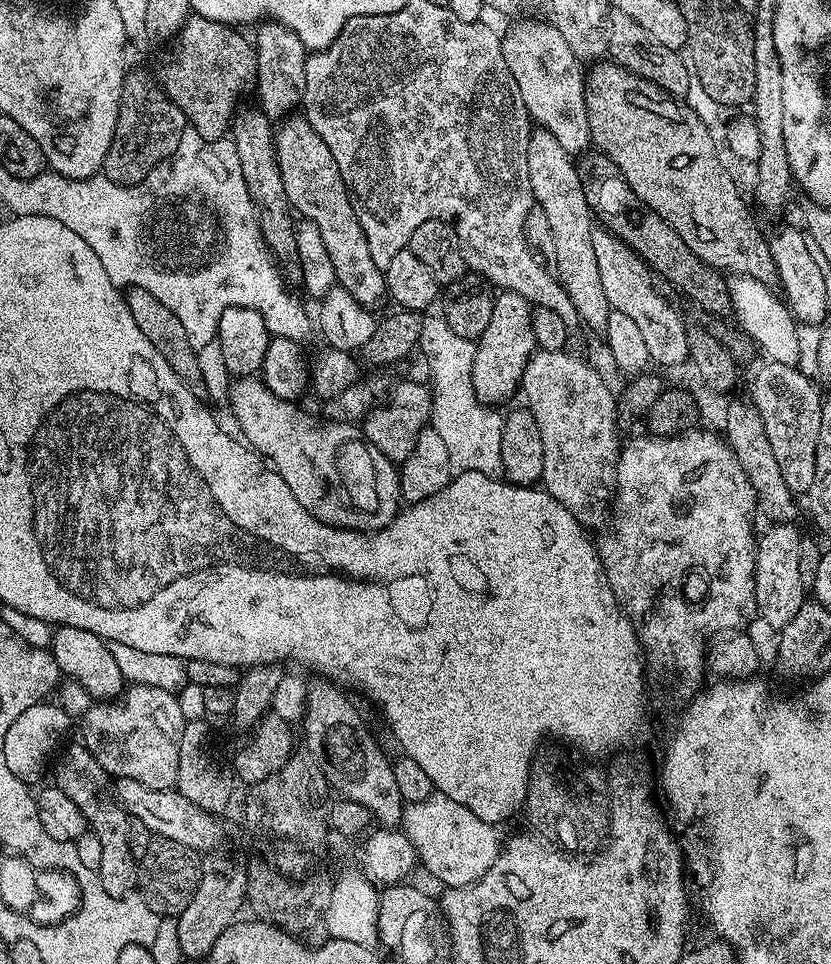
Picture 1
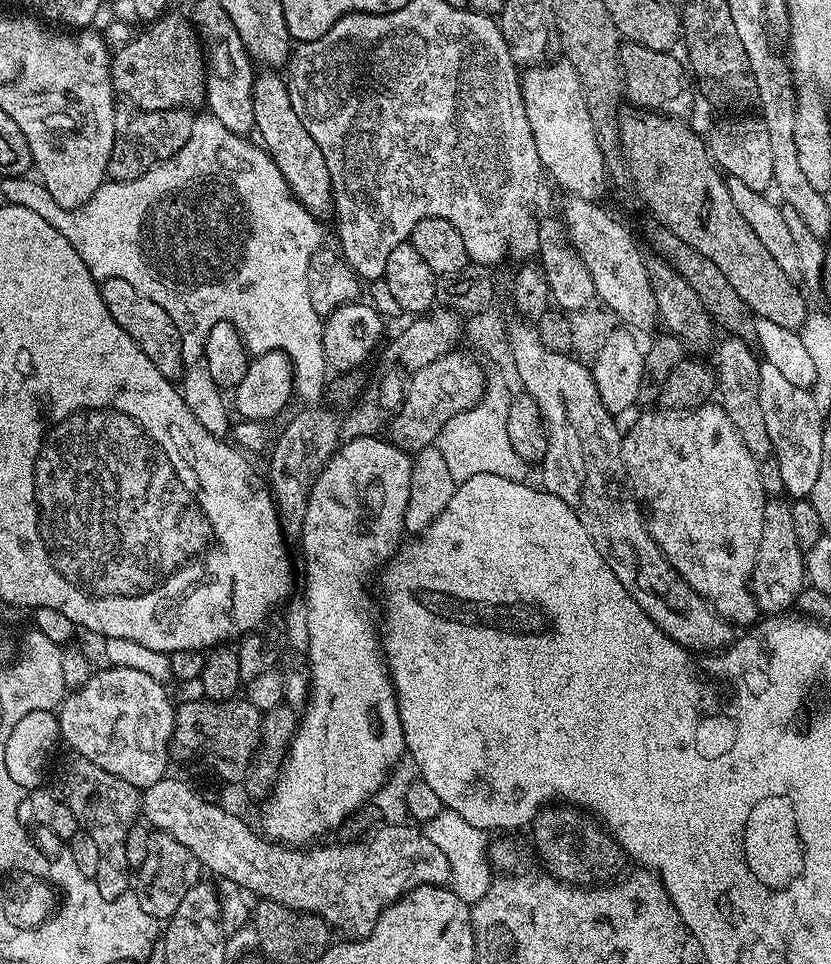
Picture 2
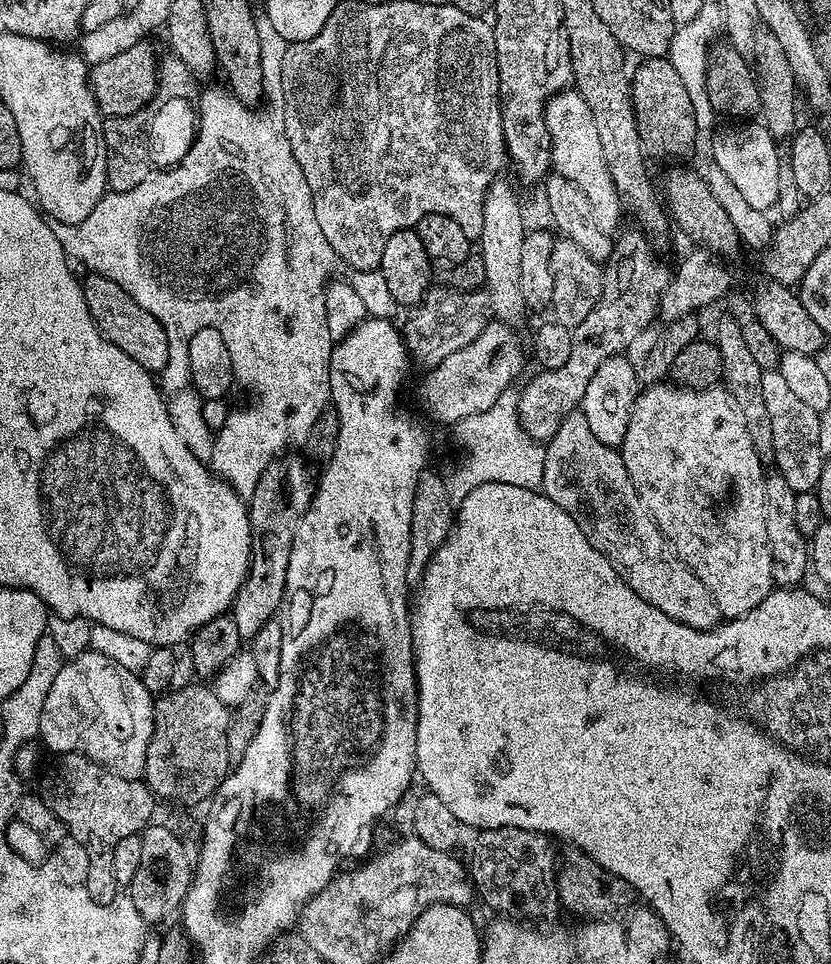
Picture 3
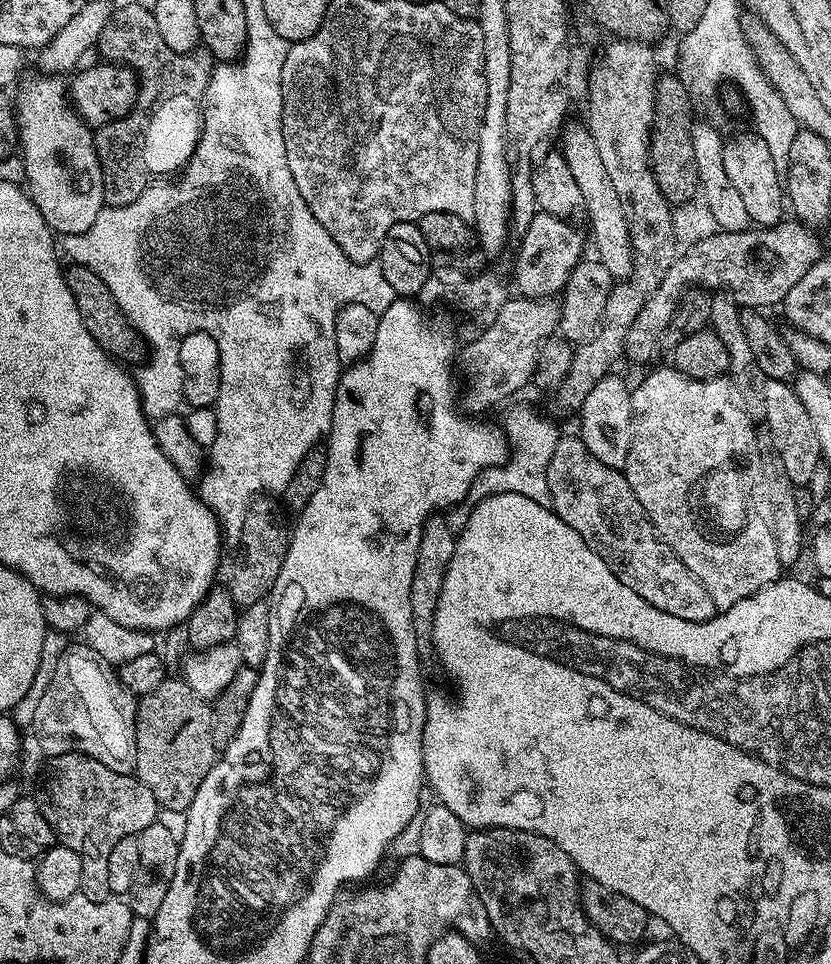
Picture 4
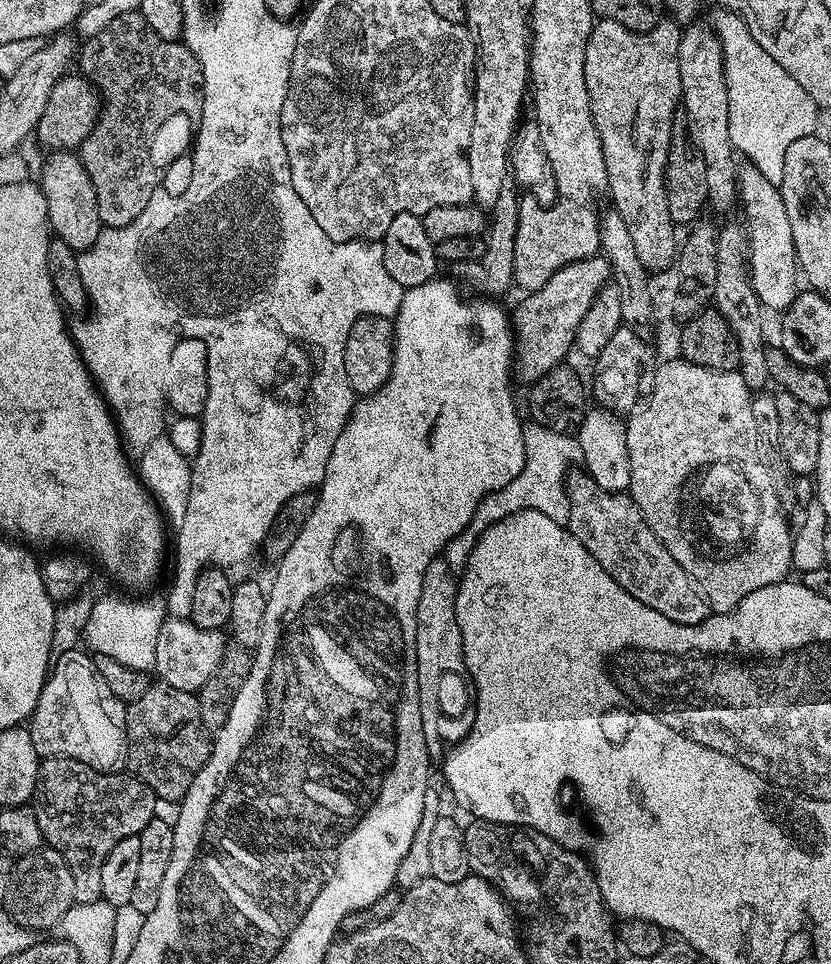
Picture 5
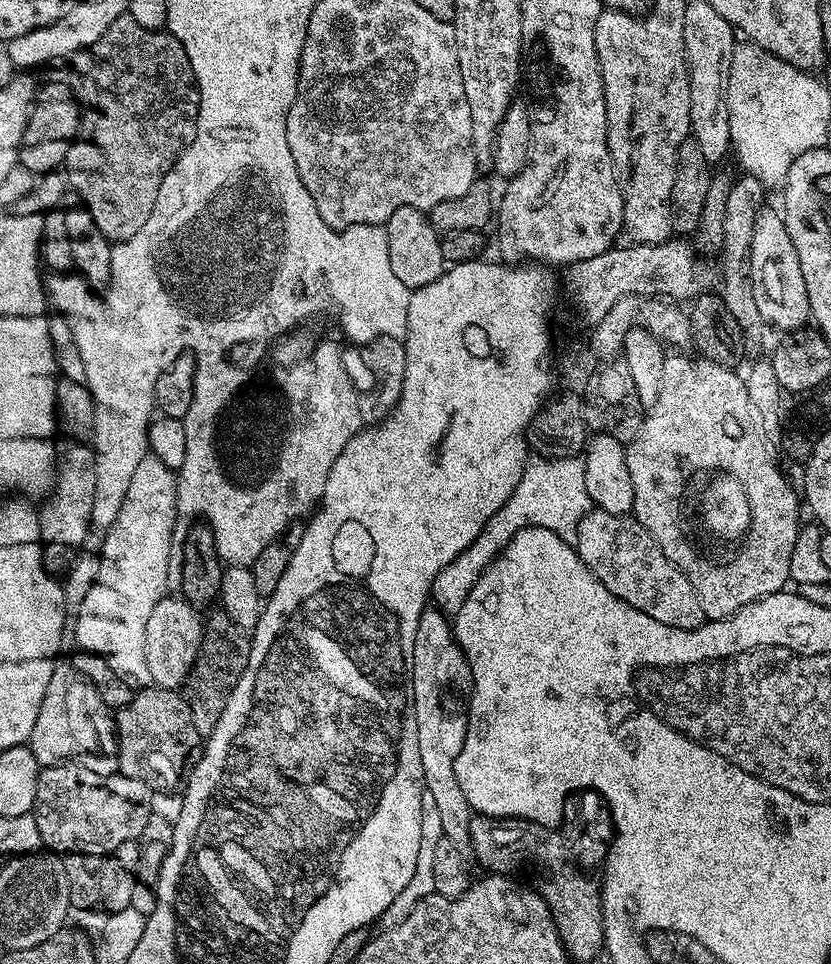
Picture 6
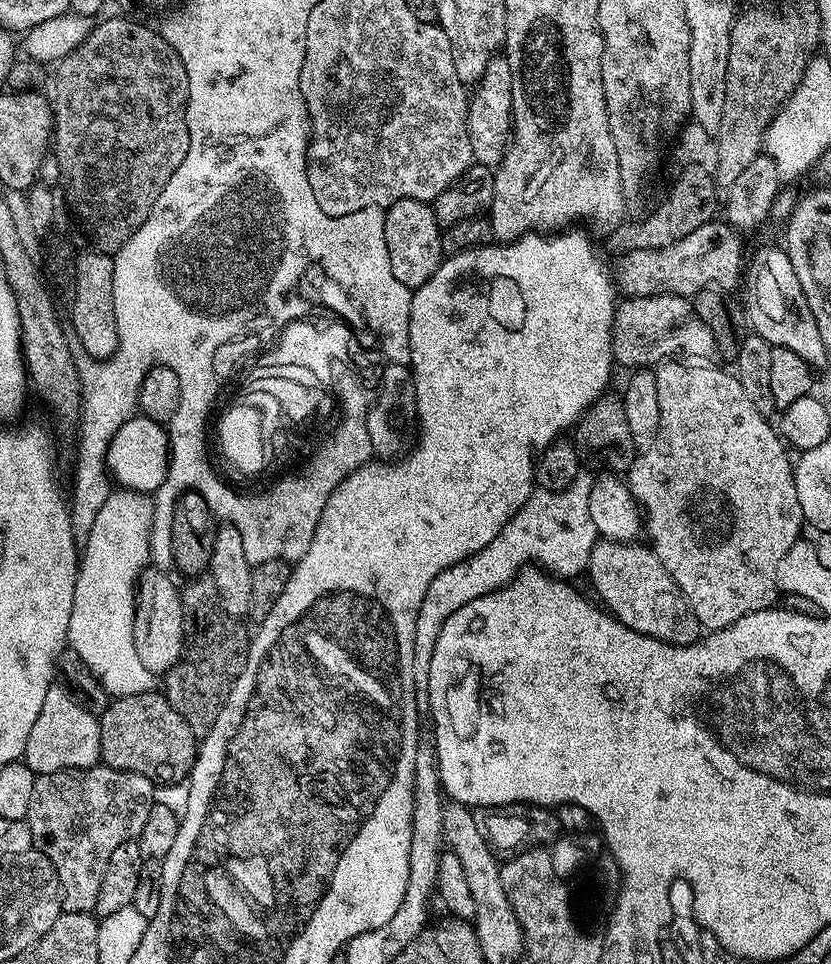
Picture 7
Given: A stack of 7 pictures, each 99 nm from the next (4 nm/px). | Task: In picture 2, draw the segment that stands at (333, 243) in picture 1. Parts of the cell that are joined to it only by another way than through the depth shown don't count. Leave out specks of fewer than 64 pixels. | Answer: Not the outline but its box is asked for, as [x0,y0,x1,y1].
[252,70,334,218]

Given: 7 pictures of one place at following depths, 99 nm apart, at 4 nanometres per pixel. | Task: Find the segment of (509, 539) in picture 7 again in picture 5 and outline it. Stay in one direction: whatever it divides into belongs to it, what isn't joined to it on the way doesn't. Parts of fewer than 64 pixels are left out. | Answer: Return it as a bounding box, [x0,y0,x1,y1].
[442,422,580,570]

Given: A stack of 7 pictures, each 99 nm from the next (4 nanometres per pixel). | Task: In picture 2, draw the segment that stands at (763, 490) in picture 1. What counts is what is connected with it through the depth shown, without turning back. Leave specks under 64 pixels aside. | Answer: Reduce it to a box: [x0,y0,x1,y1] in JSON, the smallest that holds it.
[715,335,784,498]

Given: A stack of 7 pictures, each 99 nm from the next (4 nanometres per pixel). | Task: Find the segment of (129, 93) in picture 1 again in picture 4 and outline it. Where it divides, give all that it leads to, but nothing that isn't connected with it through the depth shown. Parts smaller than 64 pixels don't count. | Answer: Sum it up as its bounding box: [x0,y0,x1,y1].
[94,3,210,208]

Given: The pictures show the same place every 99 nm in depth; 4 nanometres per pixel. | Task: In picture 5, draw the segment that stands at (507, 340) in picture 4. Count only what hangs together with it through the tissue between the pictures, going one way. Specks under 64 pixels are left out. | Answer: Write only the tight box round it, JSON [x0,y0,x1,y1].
[510,254,610,382]

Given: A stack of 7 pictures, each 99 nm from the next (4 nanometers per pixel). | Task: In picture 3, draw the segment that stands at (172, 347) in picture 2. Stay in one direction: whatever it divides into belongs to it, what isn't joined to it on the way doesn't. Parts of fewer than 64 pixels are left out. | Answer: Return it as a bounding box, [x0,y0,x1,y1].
[82,274,172,374]

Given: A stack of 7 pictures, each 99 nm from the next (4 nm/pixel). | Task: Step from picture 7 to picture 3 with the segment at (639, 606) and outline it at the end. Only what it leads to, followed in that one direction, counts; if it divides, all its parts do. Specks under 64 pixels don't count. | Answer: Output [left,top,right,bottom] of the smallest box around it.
[544,410,721,632]

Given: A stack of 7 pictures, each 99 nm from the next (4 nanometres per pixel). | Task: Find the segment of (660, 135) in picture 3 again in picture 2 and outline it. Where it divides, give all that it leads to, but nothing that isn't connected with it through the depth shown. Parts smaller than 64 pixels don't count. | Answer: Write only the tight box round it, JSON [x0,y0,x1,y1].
[620,42,698,118]

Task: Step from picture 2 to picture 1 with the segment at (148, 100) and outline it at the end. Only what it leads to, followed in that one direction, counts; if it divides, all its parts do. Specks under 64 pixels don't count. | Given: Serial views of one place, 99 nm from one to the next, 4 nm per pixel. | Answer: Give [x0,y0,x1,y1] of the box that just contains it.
[158,15,257,140]

